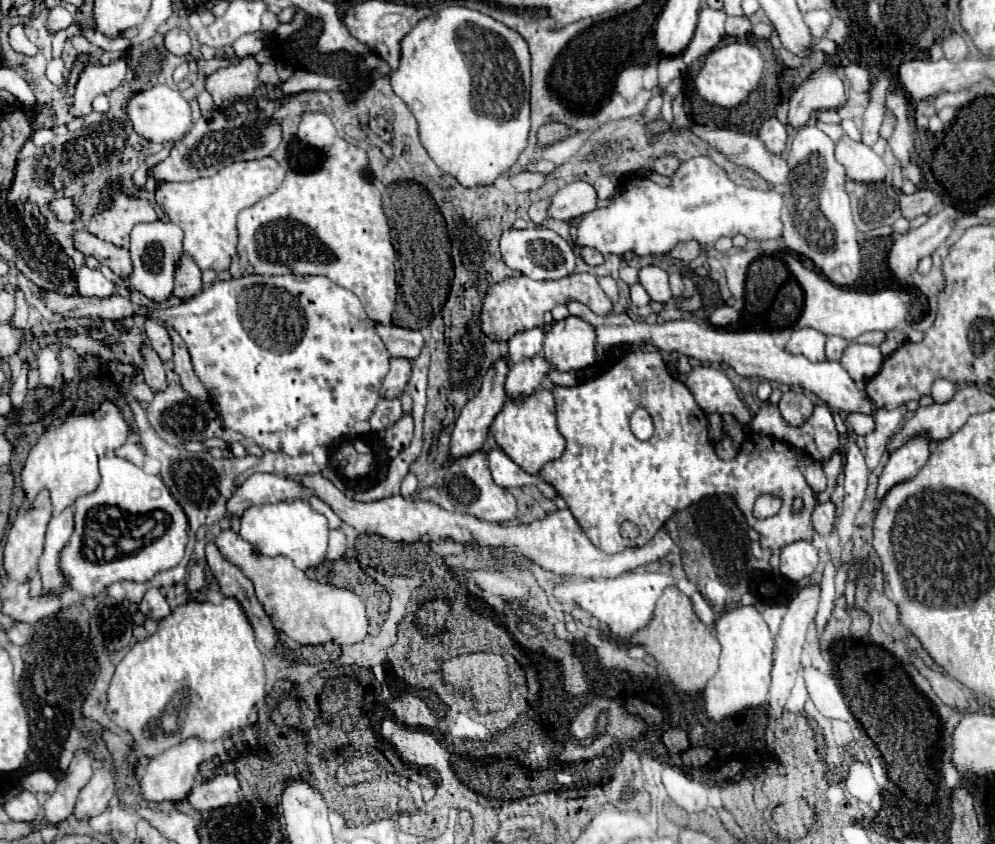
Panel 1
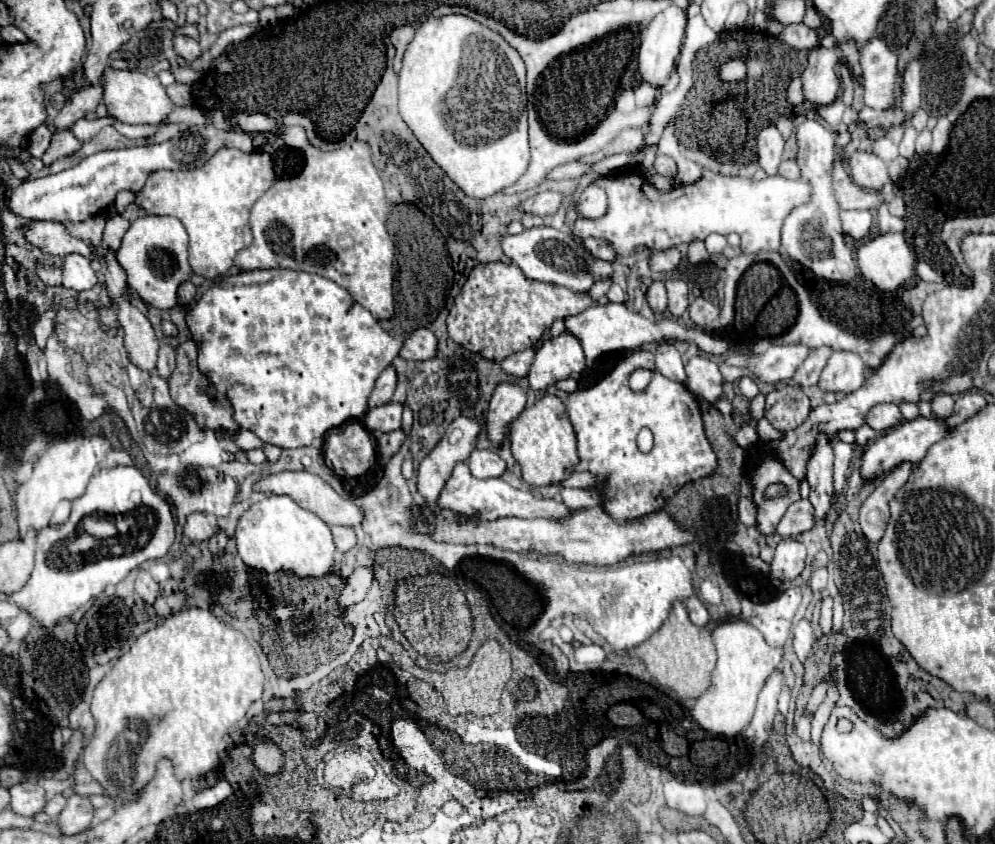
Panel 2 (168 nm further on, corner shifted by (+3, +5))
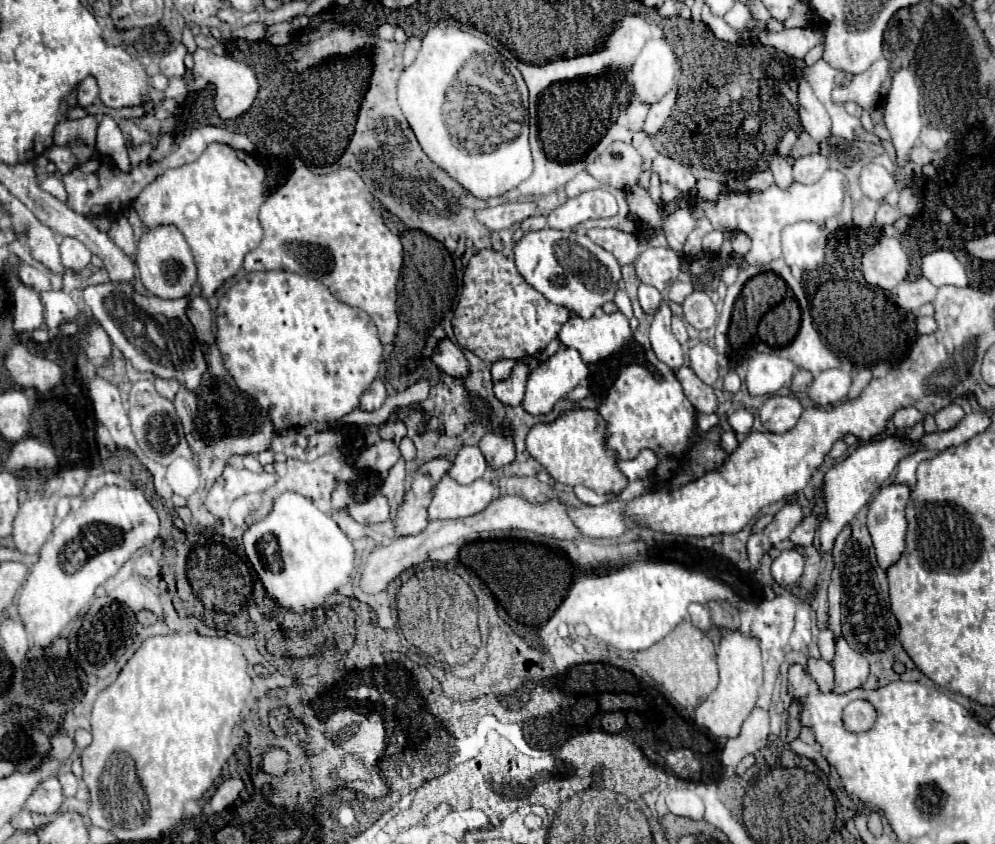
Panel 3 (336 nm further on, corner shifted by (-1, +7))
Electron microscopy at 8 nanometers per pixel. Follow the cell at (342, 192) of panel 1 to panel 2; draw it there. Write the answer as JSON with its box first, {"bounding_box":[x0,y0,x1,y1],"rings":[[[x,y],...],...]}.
{"bounding_box":[208,110,394,320],"rings":[[[216,110],[208,114],[210,122],[216,128],[230,128],[232,124],[238,124],[244,132],[272,132],[278,138],[282,138],[288,147],[301,150],[305,156],[304,168],[294,178],[282,178],[276,180],[264,196],[254,204],[250,212],[250,226],[254,240],[248,248],[240,250],[236,256],[236,266],[240,270],[256,270],[256,268],[290,268],[290,270],[302,270],[308,274],[324,276],[348,292],[352,292],[352,298],[364,306],[376,320],[388,320],[394,314],[394,242],[386,230],[386,220],[390,214],[390,206],[384,196],[382,180],[370,162],[370,148],[362,142],[352,142],[344,146],[344,150],[334,152],[320,152],[318,148],[306,142],[306,134],[302,128],[286,128],[284,124],[278,124],[276,120],[263,113],[244,114],[238,112],[230,120],[226,120],[224,112]]]}

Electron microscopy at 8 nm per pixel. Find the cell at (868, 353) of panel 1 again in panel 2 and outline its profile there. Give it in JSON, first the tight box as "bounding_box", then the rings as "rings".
{"bounding_box":[818,352,866,394],"rings":[[[834,352],[820,374],[818,386],[824,392],[850,394],[862,386],[864,378],[866,378],[866,368],[858,354]]]}

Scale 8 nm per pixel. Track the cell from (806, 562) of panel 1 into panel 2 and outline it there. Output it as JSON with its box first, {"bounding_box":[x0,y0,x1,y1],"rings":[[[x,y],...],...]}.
{"bounding_box":[770,540,806,582],"rings":[[[782,540],[776,546],[774,560],[770,564],[770,574],[782,582],[790,582],[798,578],[804,570],[804,560],[806,560],[806,548],[798,540]]]}

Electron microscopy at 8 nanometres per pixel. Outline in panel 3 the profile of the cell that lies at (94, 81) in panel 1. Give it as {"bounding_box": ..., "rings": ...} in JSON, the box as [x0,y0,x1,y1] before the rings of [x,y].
{"bounding_box":[54,114,98,146],"rings":[[[88,114],[80,120],[62,120],[56,124],[54,144],[68,146],[72,140],[84,140],[88,146],[94,146],[96,128],[98,128],[98,120],[94,114]]]}

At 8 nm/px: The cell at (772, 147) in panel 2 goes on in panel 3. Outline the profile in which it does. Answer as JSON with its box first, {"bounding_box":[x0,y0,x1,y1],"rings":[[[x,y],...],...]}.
{"bounding_box":[770,152,794,188],"rings":[[[778,152],[770,160],[770,170],[772,170],[774,180],[776,180],[776,184],[780,188],[786,188],[786,186],[790,186],[794,182],[792,180],[792,164],[790,164],[790,160],[784,158],[784,156],[780,156]]]}

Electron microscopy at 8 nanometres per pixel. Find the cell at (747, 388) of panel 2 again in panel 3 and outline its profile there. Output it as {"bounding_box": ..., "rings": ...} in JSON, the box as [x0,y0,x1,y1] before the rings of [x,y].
{"bounding_box":[724,370,742,394],"rings":[[[730,370],[730,372],[724,376],[724,390],[726,390],[726,392],[736,394],[736,392],[740,390],[740,386],[742,386],[740,376],[738,376],[734,370]]]}

